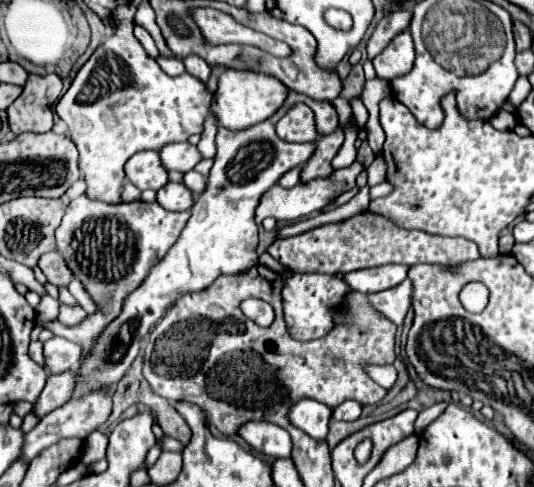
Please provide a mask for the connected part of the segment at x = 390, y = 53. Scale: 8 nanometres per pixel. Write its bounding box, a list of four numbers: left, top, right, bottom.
[372,29,414,81]

